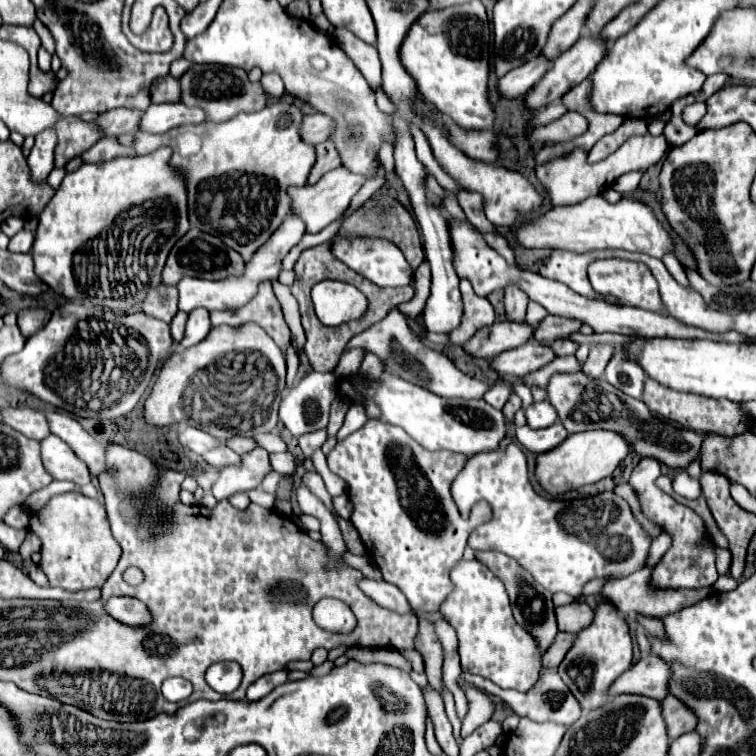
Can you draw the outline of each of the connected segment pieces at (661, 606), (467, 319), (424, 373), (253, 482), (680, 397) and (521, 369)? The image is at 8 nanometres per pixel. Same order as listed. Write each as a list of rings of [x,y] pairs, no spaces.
[[[644,567],[636,573],[632,573],[632,577],[626,577],[624,581],[608,581],[600,593],[622,613],[642,613],[642,615],[652,615],[652,617],[666,617],[666,615],[676,613],[688,605],[694,605],[696,599],[688,599],[688,589],[656,589],[656,587],[652,587],[652,571],[654,571],[654,567]]]
[[[460,279],[460,291],[464,301],[464,317],[462,317],[460,329],[454,329],[452,333],[448,333],[450,341],[456,345],[466,343],[478,329],[488,327],[496,321],[494,307],[490,305],[488,299],[482,299],[472,291],[472,283],[468,279]]]
[[[392,309],[392,313],[388,313],[380,323],[372,325],[370,329],[362,331],[360,335],[356,335],[350,343],[348,343],[348,349],[350,347],[362,347],[366,349],[366,353],[374,353],[386,367],[386,371],[392,371],[394,375],[414,383],[414,385],[420,385],[440,397],[462,397],[462,399],[480,399],[490,387],[484,385],[482,381],[476,381],[464,373],[460,373],[454,363],[444,355],[444,353],[438,353],[430,347],[426,347],[414,333],[412,329],[408,327],[406,319],[396,311]]]
[[[254,449],[242,455],[238,465],[226,465],[220,469],[218,481],[212,485],[212,495],[220,499],[228,499],[238,491],[248,491],[260,485],[264,475],[270,471],[268,453],[264,449]]]
[[[650,377],[646,379],[642,399],[652,413],[658,413],[666,419],[672,419],[672,421],[680,423],[682,427],[698,431],[698,433],[718,433],[718,435],[728,435],[730,437],[730,435],[736,435],[736,433],[744,433],[748,430],[748,425],[752,425],[750,417],[740,409],[738,403],[732,403],[728,399],[712,399],[712,397],[704,397],[704,395],[674,391],[674,389],[664,387],[662,383],[658,383]]]
[[[536,341],[528,343],[528,345],[520,345],[508,353],[502,353],[498,357],[494,357],[492,367],[496,373],[510,373],[510,375],[518,375],[524,377],[532,371],[542,369],[544,365],[552,363],[556,359],[556,353],[550,345],[540,345]]]

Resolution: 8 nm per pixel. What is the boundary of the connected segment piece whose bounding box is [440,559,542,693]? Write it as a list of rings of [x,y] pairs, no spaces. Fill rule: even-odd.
[[[478,559],[458,561],[450,571],[450,579],[454,591],[440,605],[440,613],[456,629],[462,671],[490,679],[502,689],[528,691],[538,681],[542,661],[536,657],[532,637],[516,625],[502,581]]]

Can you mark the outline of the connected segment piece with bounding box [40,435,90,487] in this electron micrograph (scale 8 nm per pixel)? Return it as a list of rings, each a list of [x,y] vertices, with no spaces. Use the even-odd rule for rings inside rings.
[[[48,435],[40,441],[42,445],[42,461],[48,473],[54,479],[74,481],[76,485],[88,485],[90,483],[90,472],[88,467],[76,459],[72,449],[56,435]]]

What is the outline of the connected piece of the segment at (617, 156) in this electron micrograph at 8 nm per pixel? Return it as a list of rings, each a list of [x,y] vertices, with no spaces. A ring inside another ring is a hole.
[[[650,133],[646,135],[634,135],[628,141],[624,141],[612,155],[608,155],[606,159],[598,161],[598,163],[590,163],[588,161],[588,151],[582,147],[574,147],[570,153],[564,153],[556,159],[550,159],[542,165],[536,167],[536,177],[542,181],[542,185],[546,187],[550,201],[554,207],[564,207],[564,205],[576,205],[580,201],[584,201],[586,197],[592,195],[600,195],[606,189],[610,189],[616,179],[628,171],[646,171],[650,165],[658,163],[664,153],[668,149],[666,137],[652,137]]]

